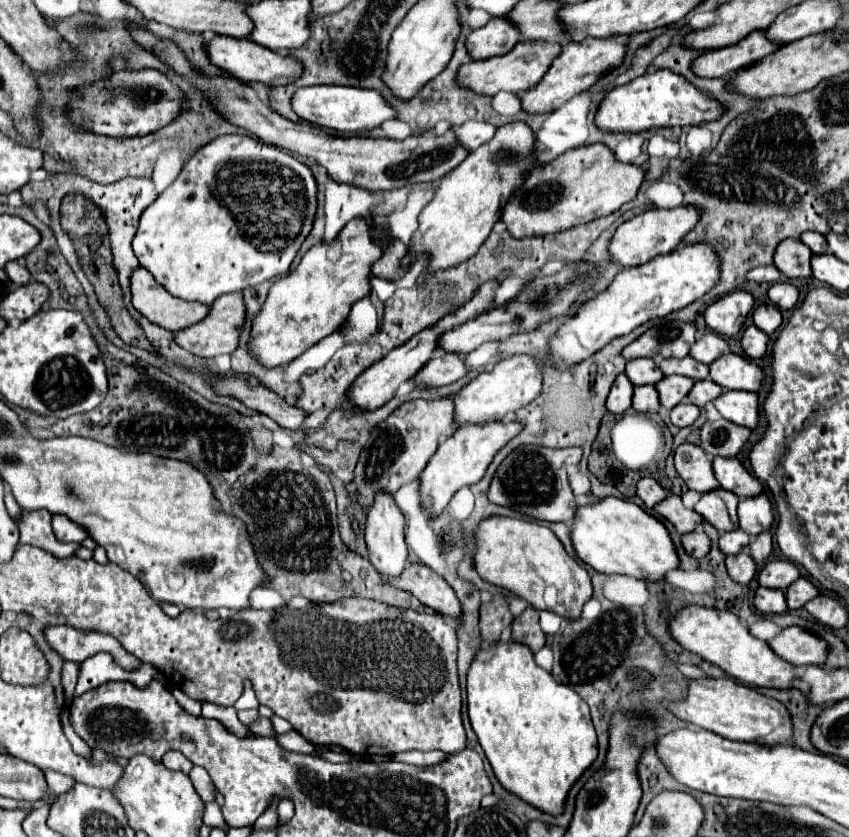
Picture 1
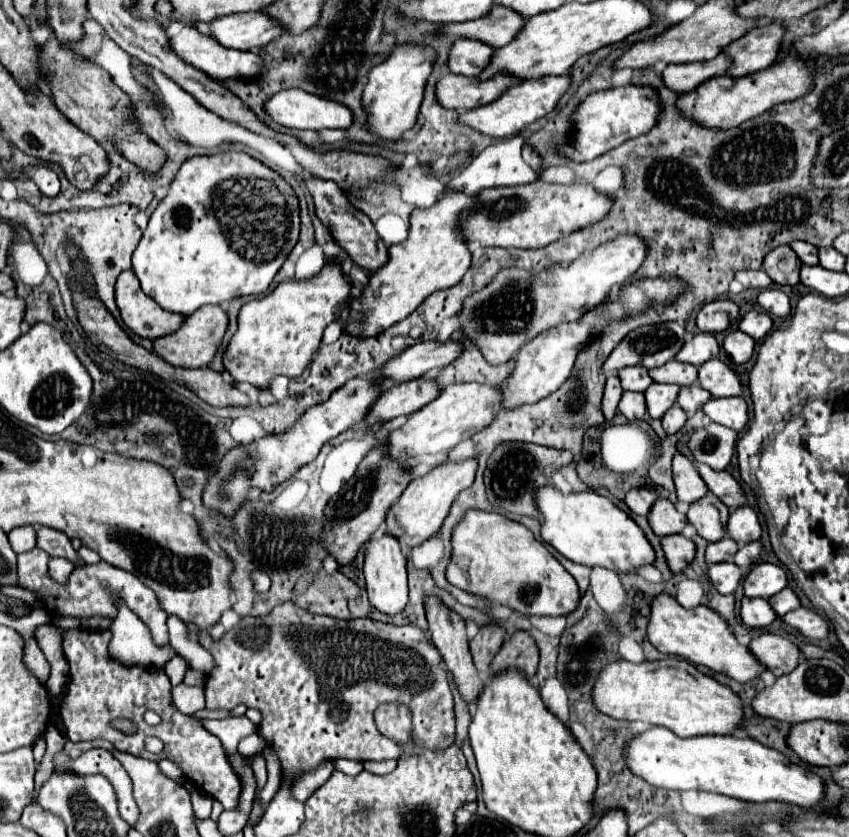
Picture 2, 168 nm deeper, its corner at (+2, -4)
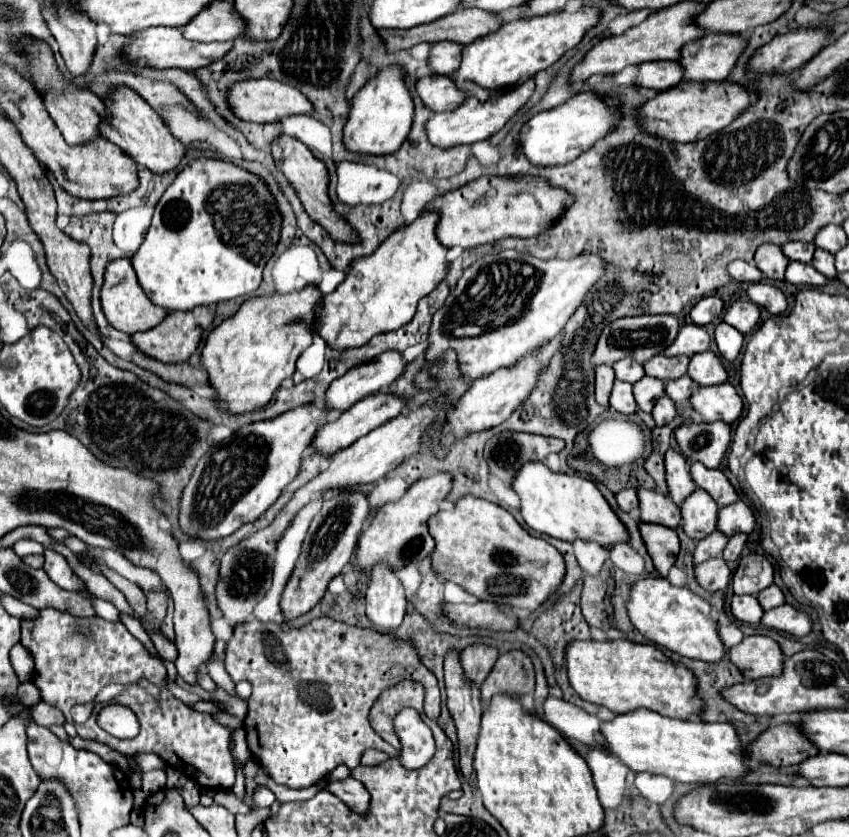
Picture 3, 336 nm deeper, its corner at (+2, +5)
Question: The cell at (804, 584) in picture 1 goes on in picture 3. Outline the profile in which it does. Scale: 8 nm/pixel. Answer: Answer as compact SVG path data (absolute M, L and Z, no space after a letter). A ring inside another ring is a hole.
M771 584L769 588L759 592L757 600L763 604L763 610L771 610L771 608L777 608L777 606L785 604L785 594L777 584Z

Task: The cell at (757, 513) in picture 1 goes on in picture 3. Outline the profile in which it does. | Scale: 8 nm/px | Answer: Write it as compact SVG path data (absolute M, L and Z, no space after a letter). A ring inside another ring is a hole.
M737 500L735 504L729 504L719 510L717 528L727 536L733 536L737 532L751 534L755 528L755 514L743 500Z

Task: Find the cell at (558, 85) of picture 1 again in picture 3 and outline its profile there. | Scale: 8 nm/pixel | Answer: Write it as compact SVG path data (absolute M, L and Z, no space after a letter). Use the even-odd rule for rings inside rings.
M531 78L519 86L495 92L485 102L477 100L475 96L469 96L465 100L465 104L461 104L459 108L451 110L451 112L437 112L429 118L429 122L427 122L429 142L439 148L451 148L455 144L473 144L477 140L485 140L489 136L497 134L517 114L517 110L531 98L533 92L535 92L535 78Z

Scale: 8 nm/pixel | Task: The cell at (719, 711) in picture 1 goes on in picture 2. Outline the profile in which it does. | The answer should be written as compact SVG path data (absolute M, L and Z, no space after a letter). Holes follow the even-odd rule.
M675 657L643 663L609 663L601 669L591 699L595 709L613 719L663 725L679 737L733 733L743 719L741 699L729 687L699 673L689 661Z

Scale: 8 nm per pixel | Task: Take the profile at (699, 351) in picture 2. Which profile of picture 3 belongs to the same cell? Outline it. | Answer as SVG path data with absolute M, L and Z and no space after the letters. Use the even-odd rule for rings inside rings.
M687 324L679 330L679 336L675 338L675 342L665 350L667 356L679 356L679 354L685 354L685 356L693 356L697 352L705 352L709 350L709 334L705 332L703 326L697 326L697 324Z

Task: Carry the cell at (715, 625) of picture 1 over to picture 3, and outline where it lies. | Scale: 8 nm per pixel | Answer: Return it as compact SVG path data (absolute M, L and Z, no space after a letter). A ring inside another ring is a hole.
M643 578L633 584L633 596L629 600L629 618L633 626L653 644L659 644L671 652L677 652L685 658L721 662L727 656L723 646L717 622L709 614L709 602L693 594L689 588L675 588L667 578Z

